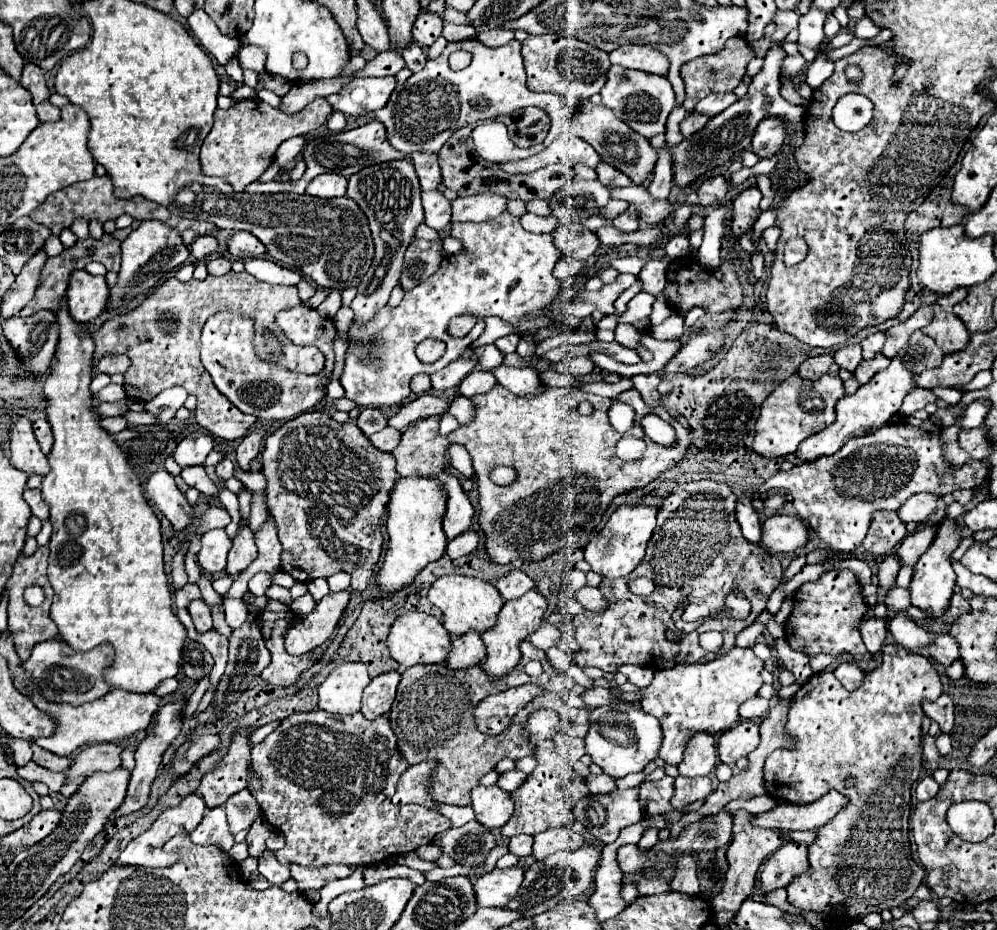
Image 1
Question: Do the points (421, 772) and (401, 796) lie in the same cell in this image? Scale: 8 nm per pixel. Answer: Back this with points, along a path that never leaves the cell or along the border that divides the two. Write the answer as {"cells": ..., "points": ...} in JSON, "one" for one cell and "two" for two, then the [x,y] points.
{"cells":"one","points":[[407,780]]}

